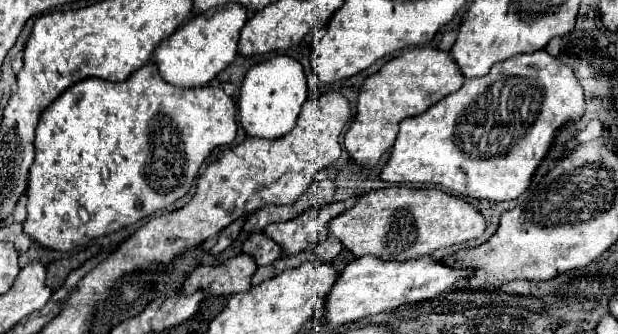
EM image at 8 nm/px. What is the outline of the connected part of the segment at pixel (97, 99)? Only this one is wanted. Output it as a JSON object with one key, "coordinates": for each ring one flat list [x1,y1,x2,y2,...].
{"coordinates":[[147,63,121,83,103,79,79,81,39,119,35,161,29,169,25,235,47,249,71,251,95,237,115,233,173,205,189,193,201,165,209,159,213,149,233,143,237,133,235,115,237,107,233,99,219,85,197,89,173,87,161,79,153,63]]}

